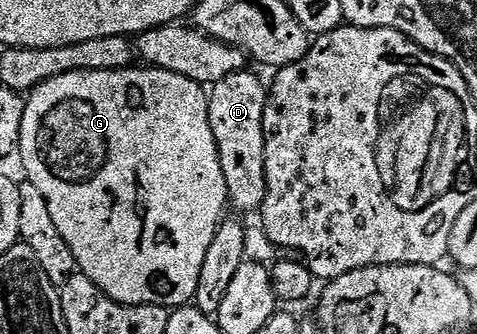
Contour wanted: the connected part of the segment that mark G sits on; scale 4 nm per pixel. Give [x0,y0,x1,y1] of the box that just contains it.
[18,67,228,307]

